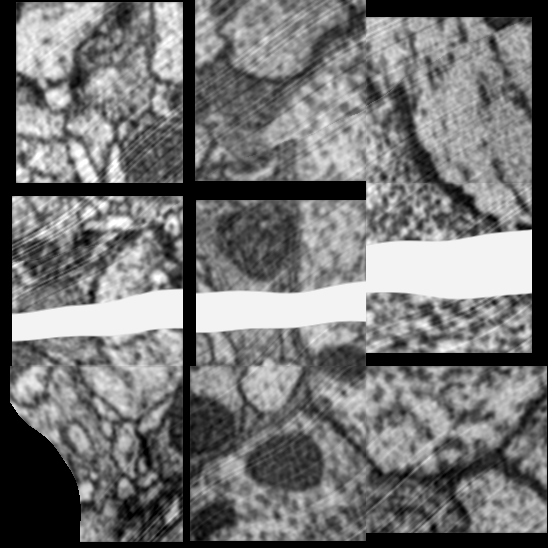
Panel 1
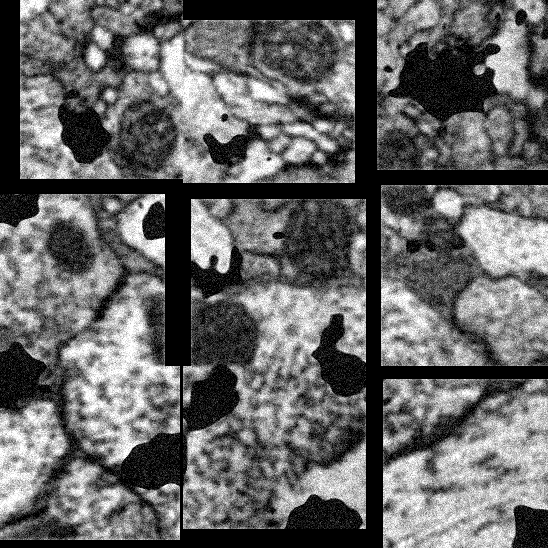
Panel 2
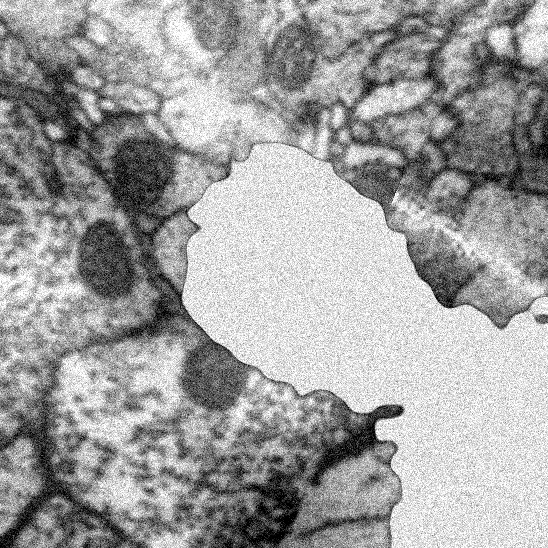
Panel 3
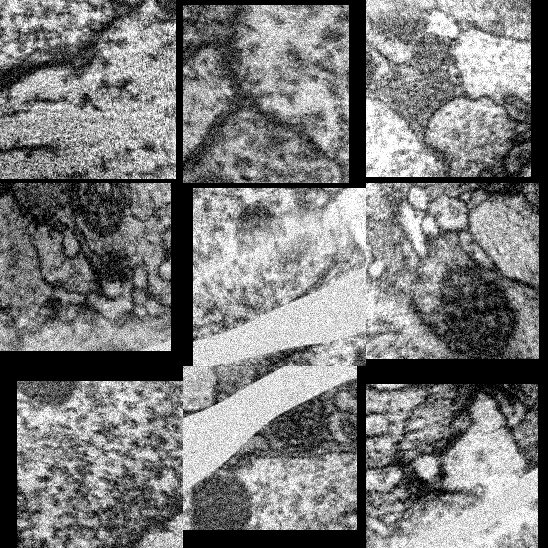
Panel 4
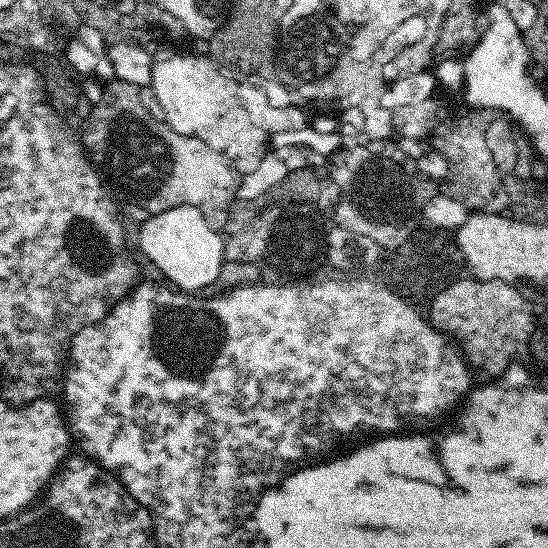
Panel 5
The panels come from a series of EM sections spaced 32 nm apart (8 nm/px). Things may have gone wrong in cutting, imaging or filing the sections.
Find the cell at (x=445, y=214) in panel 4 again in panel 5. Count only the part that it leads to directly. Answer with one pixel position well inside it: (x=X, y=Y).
(x=133, y=65)

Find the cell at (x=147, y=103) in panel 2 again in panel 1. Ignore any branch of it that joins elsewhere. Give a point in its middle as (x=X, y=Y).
(x=208, y=418)

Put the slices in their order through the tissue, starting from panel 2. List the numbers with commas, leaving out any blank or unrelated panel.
2, 5, 4, 3, 1

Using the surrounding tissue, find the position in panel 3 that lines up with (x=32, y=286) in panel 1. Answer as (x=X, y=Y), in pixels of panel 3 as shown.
(x=265, y=43)

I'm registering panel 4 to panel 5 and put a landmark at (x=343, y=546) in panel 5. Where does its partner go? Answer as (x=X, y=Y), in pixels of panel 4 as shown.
(x=3, y=167)

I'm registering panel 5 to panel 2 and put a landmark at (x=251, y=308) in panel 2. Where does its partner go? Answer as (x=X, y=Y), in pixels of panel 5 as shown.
(x=224, y=311)

